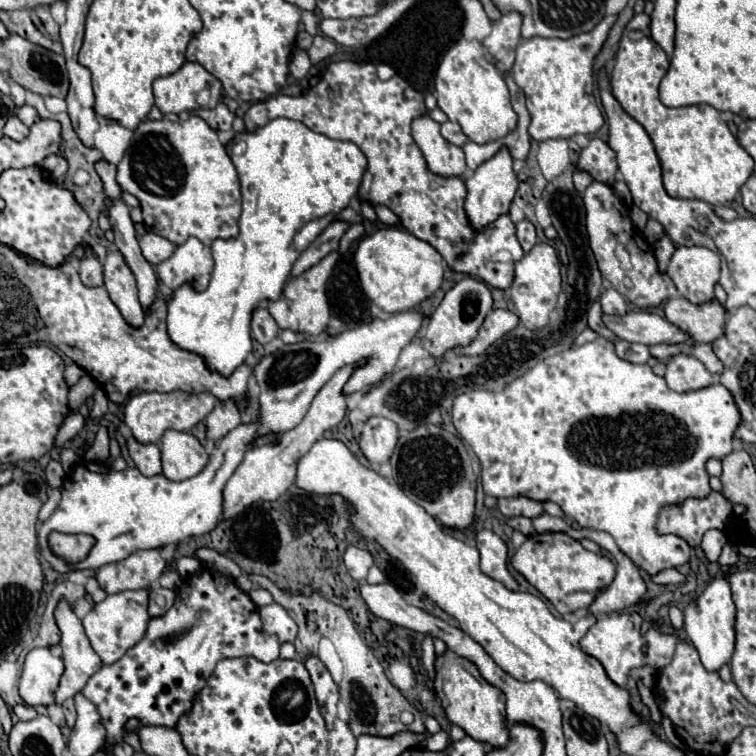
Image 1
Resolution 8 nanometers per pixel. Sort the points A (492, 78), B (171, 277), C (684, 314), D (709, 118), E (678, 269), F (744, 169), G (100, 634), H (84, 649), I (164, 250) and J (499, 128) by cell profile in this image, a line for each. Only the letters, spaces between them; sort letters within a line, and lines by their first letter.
A J
B
C
D F
E
G
H
I

